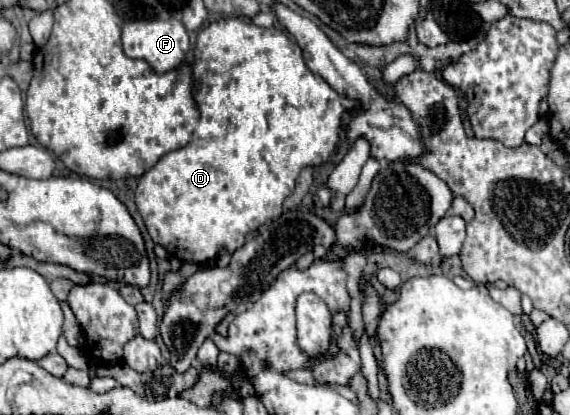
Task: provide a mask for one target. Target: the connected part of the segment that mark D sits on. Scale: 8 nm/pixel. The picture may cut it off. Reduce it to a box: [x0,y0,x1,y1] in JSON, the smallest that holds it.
[135,18,357,264]

